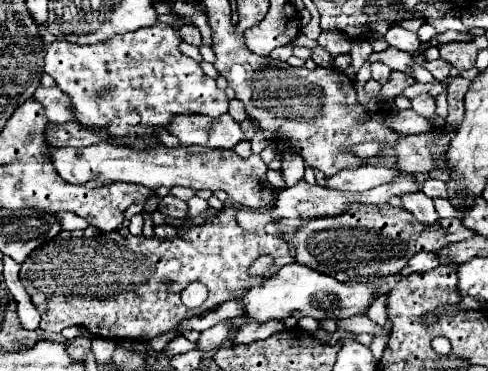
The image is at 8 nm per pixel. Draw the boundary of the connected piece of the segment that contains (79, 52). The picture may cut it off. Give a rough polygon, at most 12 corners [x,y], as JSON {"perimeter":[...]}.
{"perimeter":[[158,23],[54,41],[44,71],[74,121],[156,139],[228,97]]}

